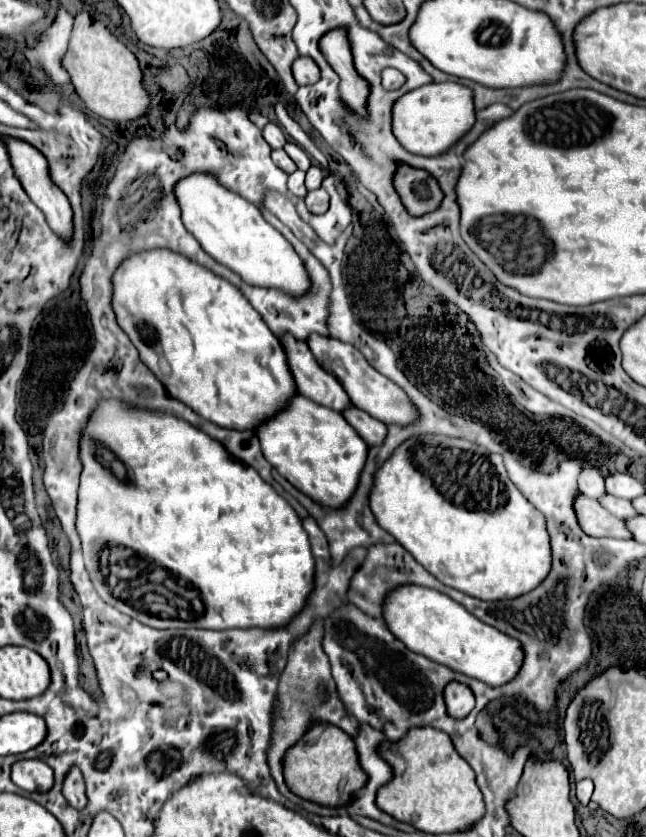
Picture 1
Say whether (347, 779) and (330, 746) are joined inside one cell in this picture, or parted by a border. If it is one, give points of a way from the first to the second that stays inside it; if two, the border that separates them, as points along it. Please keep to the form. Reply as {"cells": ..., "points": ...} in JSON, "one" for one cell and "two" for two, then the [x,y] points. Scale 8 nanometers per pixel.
{"cells":"one","points":[[336,764]]}

